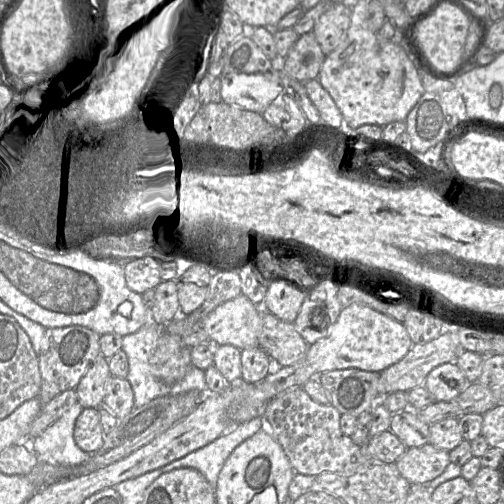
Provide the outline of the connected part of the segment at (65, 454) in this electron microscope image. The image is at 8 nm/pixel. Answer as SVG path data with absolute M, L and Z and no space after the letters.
M75 403L38 437L29 437L30 447L38 461L52 465L76 466L90 459L91 454L82 451L73 437L74 424L83 409L80 403Z

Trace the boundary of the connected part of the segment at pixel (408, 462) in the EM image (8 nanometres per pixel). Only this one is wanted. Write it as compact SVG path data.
M430 442L419 447L409 447L394 466L405 479L417 484L428 484L441 475L451 462L449 452Z

